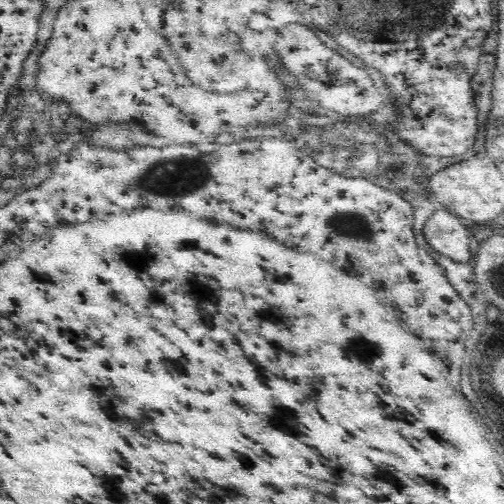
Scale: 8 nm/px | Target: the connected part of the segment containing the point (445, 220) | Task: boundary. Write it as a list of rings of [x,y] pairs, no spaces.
[[[438,210],[424,228],[424,236],[434,250],[452,258],[454,262],[468,262],[472,250],[468,248],[468,230],[462,226],[465,221],[456,218],[452,213]]]

